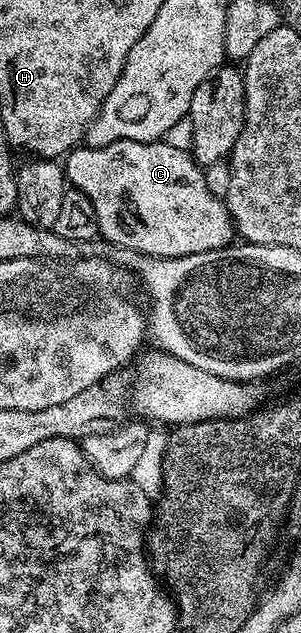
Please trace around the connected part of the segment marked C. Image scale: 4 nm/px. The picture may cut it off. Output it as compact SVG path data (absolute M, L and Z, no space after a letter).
M164 139L160 141L117 141L116 143L108 143L105 147L75 147L66 154L64 168L67 182L73 188L84 191L84 195L88 195L88 199L92 199L92 207L96 207L96 219L98 220L101 240L111 241L111 246L119 249L131 249L133 253L140 253L143 257L183 257L204 251L225 249L235 240L234 220L230 218L225 200L212 195L212 191L208 191L203 166L199 165L187 150L172 147Z

